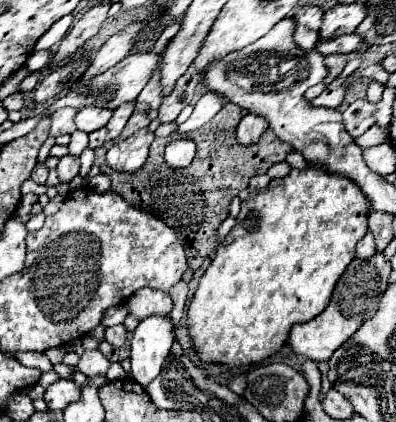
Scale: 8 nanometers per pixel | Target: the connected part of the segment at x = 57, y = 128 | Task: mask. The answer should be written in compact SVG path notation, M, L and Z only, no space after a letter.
M62 108L62 110L56 110L50 118L50 132L48 136L60 136L60 134L72 134L76 128L74 128L74 114L78 110L74 108Z

